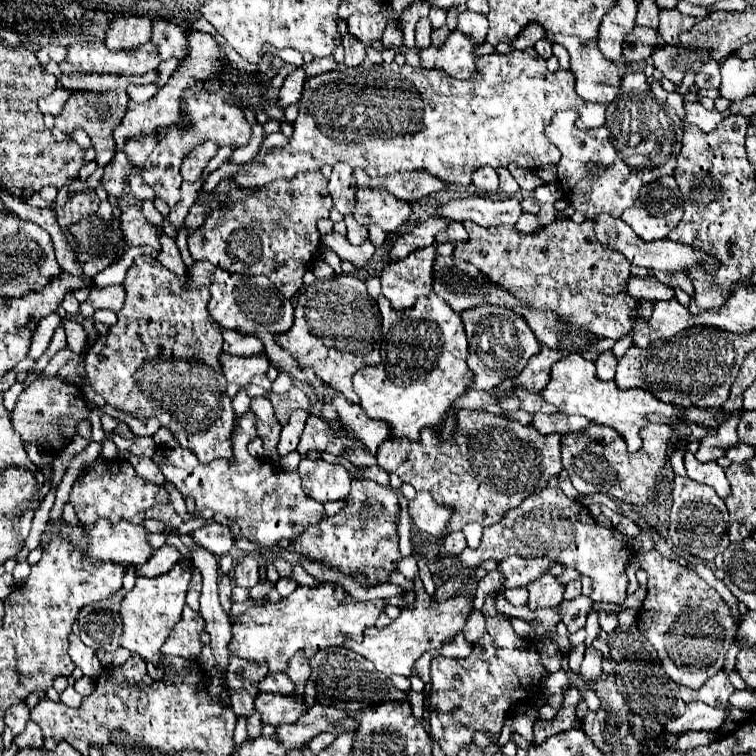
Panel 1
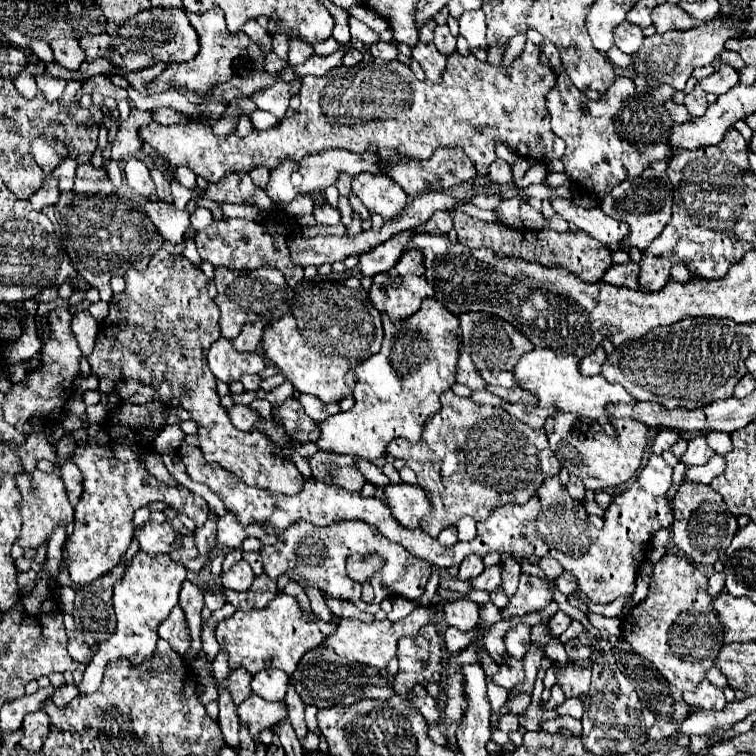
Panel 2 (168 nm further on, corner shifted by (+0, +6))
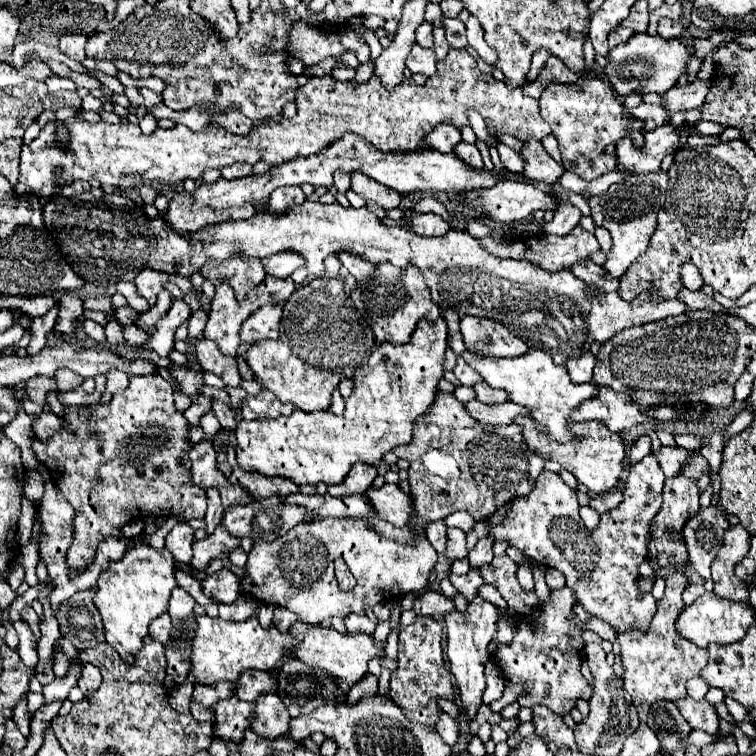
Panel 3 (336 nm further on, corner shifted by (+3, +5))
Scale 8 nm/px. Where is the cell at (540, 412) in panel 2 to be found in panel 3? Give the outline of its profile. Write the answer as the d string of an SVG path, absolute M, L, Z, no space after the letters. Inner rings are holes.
M470 400L464 404L466 412L482 422L482 424L490 424L490 426L500 426L500 424L510 424L516 416L528 416L528 408L518 406L514 402L504 402L504 404L482 404L478 400Z

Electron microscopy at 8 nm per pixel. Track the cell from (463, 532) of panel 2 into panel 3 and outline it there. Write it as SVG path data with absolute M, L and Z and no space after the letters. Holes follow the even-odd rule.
M448 528L446 530L446 558L448 560L460 560L464 556L468 556L466 550L466 532L460 528Z

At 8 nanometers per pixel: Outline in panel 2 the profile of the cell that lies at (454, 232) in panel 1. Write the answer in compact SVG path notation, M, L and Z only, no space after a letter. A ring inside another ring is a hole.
M437 211L425 225L423 225L423 231L431 233L431 231L441 231L441 233L449 233L453 229L453 223L451 223L451 215L447 211Z

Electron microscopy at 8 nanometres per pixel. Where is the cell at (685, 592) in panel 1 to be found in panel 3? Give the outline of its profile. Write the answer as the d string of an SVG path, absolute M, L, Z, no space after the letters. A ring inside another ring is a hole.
M672 570L666 578L666 594L658 600L658 610L652 618L648 632L624 632L618 636L622 646L622 662L624 662L624 688L632 696L632 704L640 710L650 706L658 700L676 702L686 698L686 680L700 674L704 664L708 662L708 652L704 648L696 648L690 640L684 640L676 628L676 616L682 612L682 592L688 586L688 580L682 572Z

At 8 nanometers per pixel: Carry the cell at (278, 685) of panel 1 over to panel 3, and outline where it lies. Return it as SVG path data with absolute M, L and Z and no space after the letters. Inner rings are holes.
M244 672L236 684L236 698L254 702L260 694L276 692L276 678L270 672Z

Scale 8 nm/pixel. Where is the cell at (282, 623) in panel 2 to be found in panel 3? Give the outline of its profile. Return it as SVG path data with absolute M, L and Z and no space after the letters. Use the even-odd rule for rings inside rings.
M198 616L190 654L190 674L196 684L214 684L220 680L234 682L250 668L268 672L284 658L284 650L292 652L298 642L300 636L296 638L290 632L282 634L274 626L270 630L262 630L258 618L250 618L246 622L226 622L220 618Z

